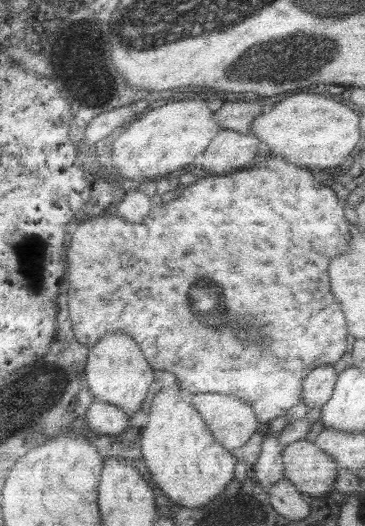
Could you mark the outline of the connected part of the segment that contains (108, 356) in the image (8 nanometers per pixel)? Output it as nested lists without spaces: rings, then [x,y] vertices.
[[[107,334],[91,347],[85,360],[85,390],[92,400],[119,408],[127,418],[140,410],[154,378],[153,370],[149,368],[149,364],[145,362],[137,344],[131,338],[123,334]]]

